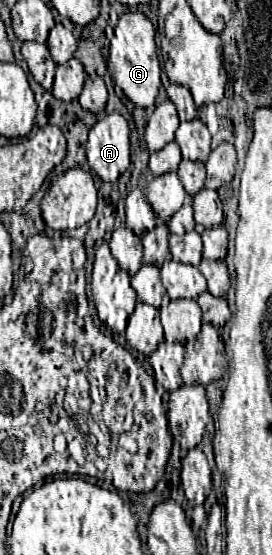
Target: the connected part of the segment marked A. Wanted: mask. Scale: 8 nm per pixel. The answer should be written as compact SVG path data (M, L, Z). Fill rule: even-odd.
M116 112L102 116L90 130L86 156L90 170L102 182L116 182L130 166L128 134L128 122Z

